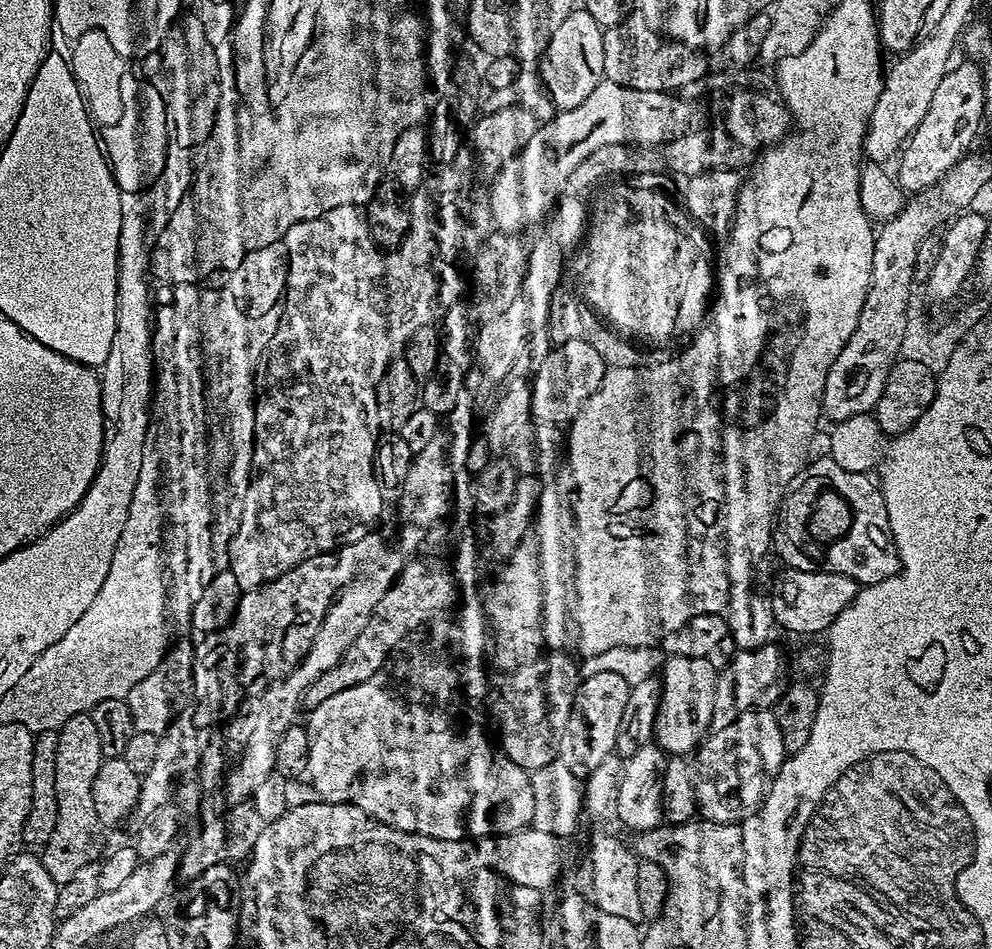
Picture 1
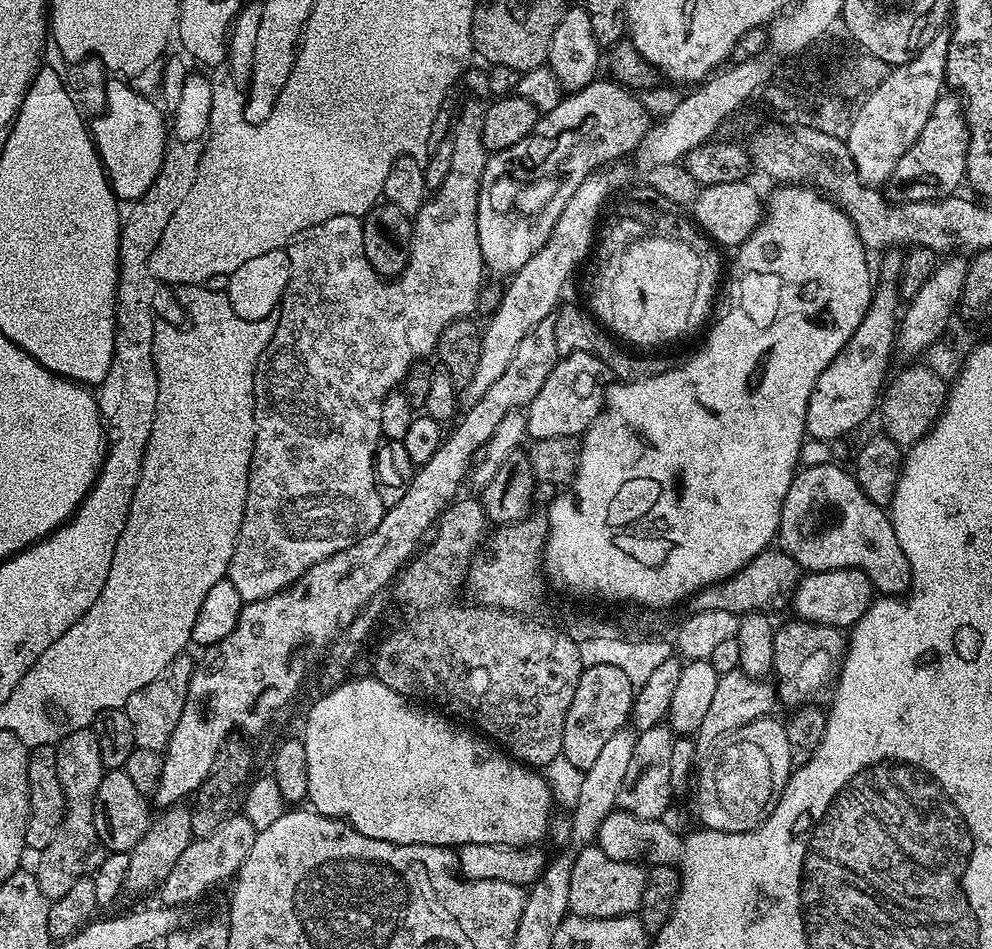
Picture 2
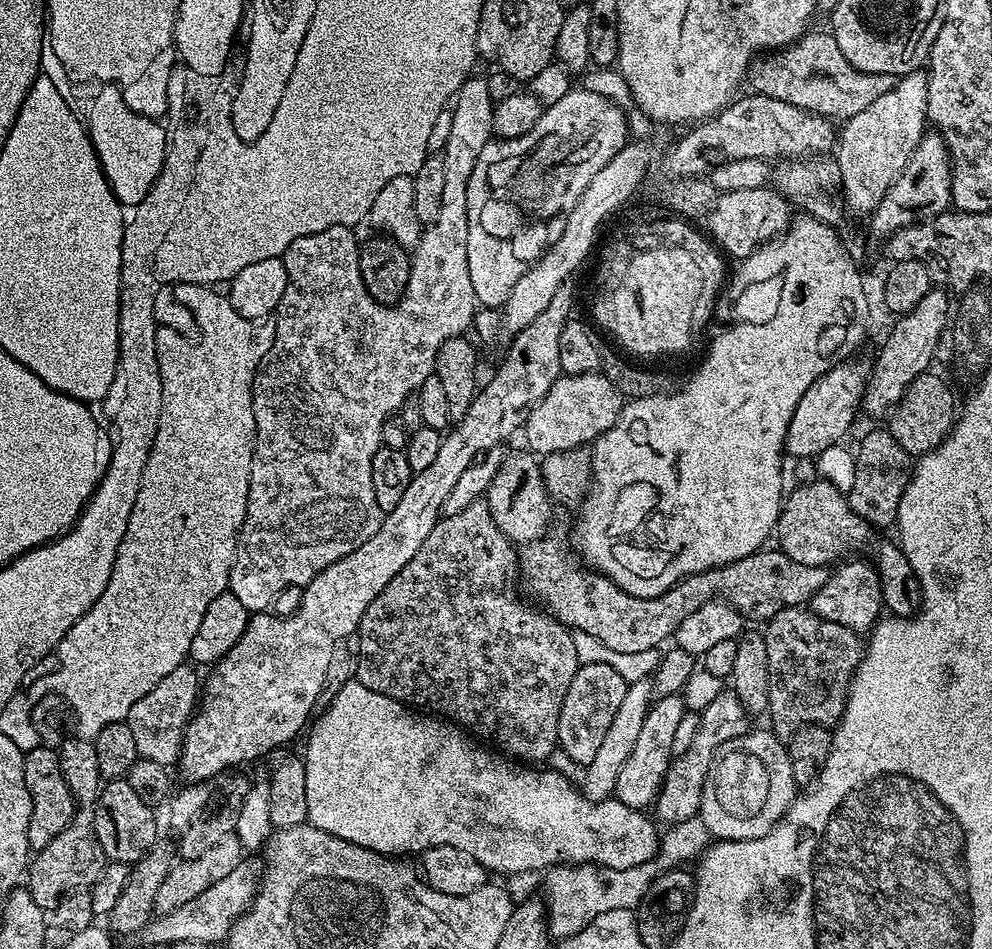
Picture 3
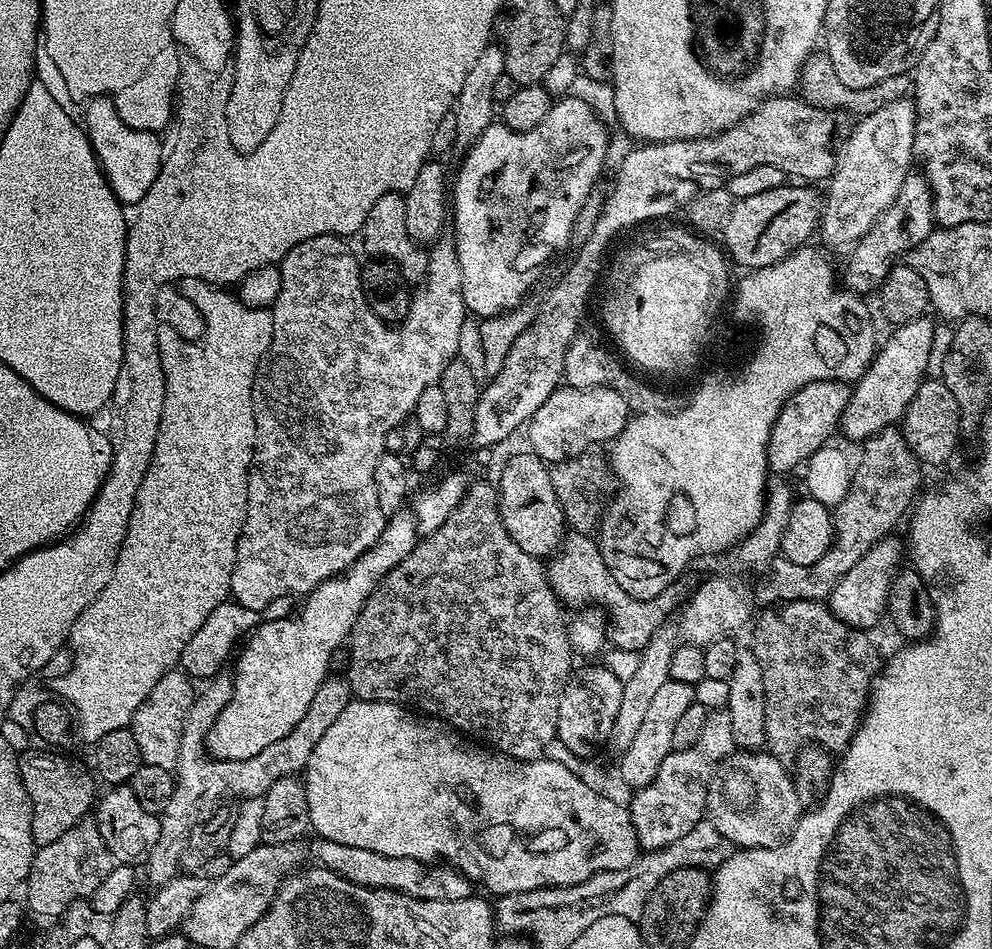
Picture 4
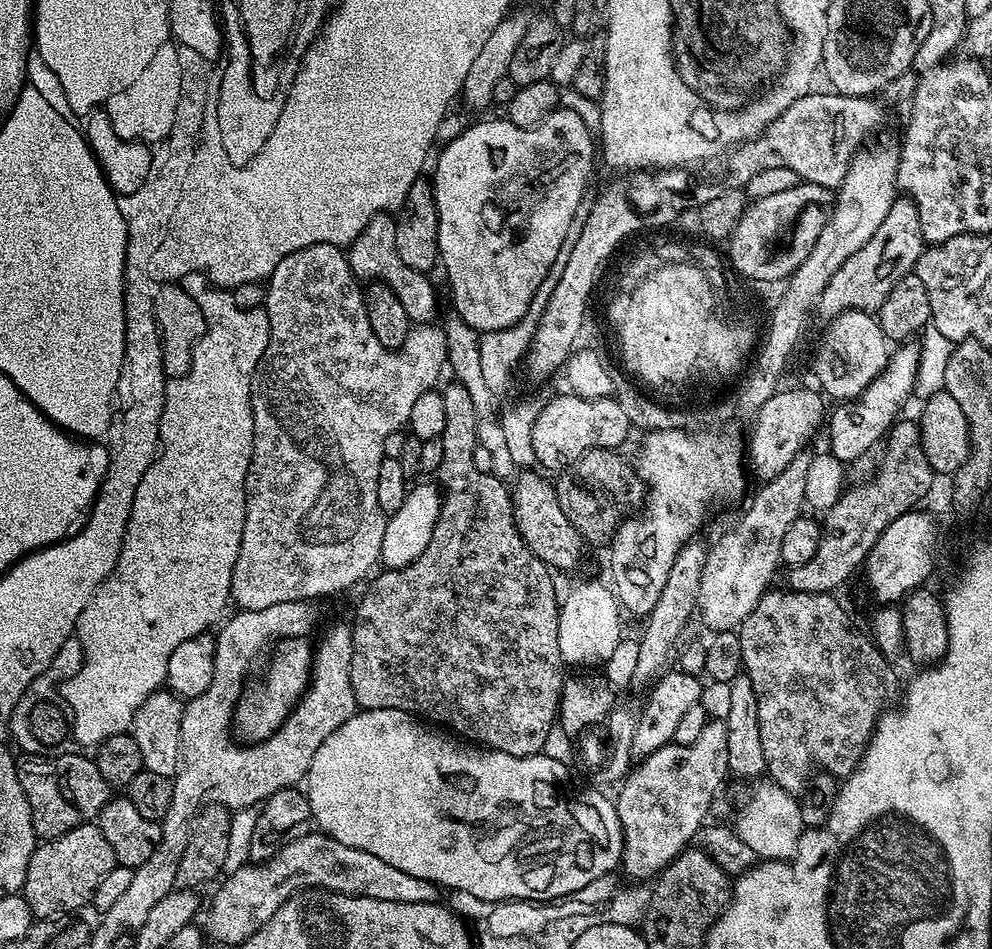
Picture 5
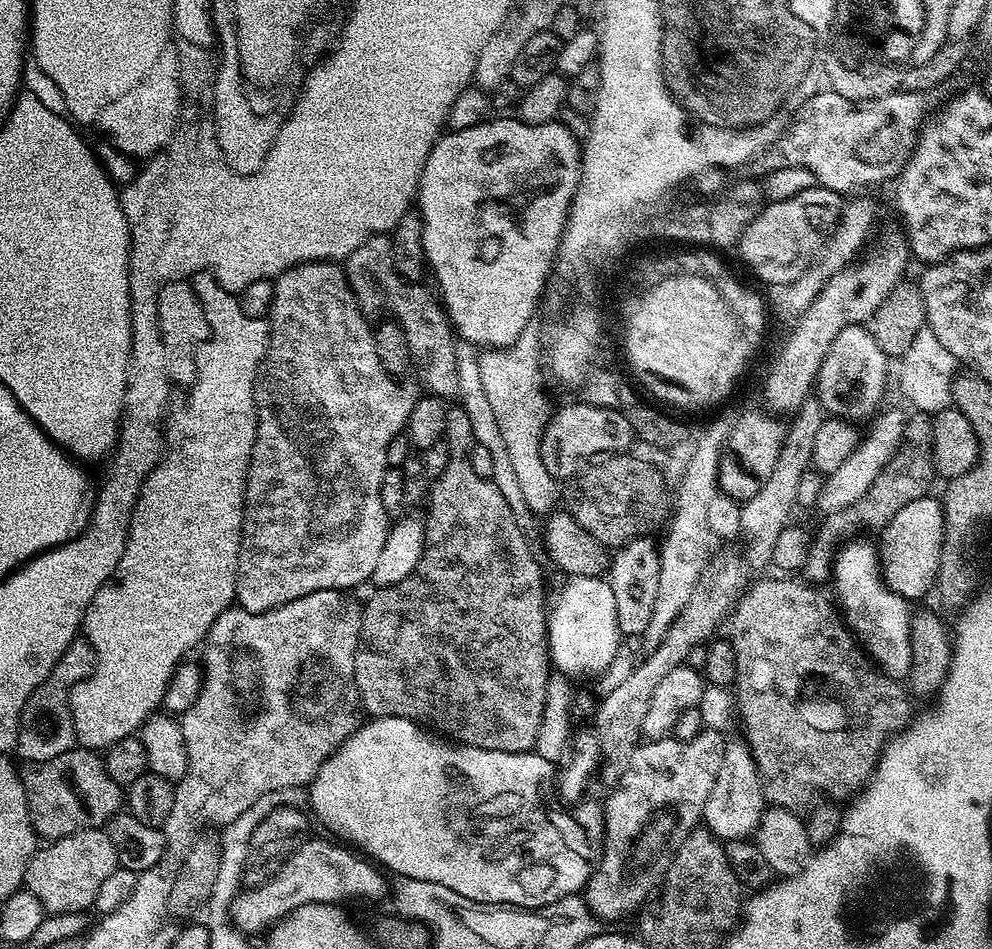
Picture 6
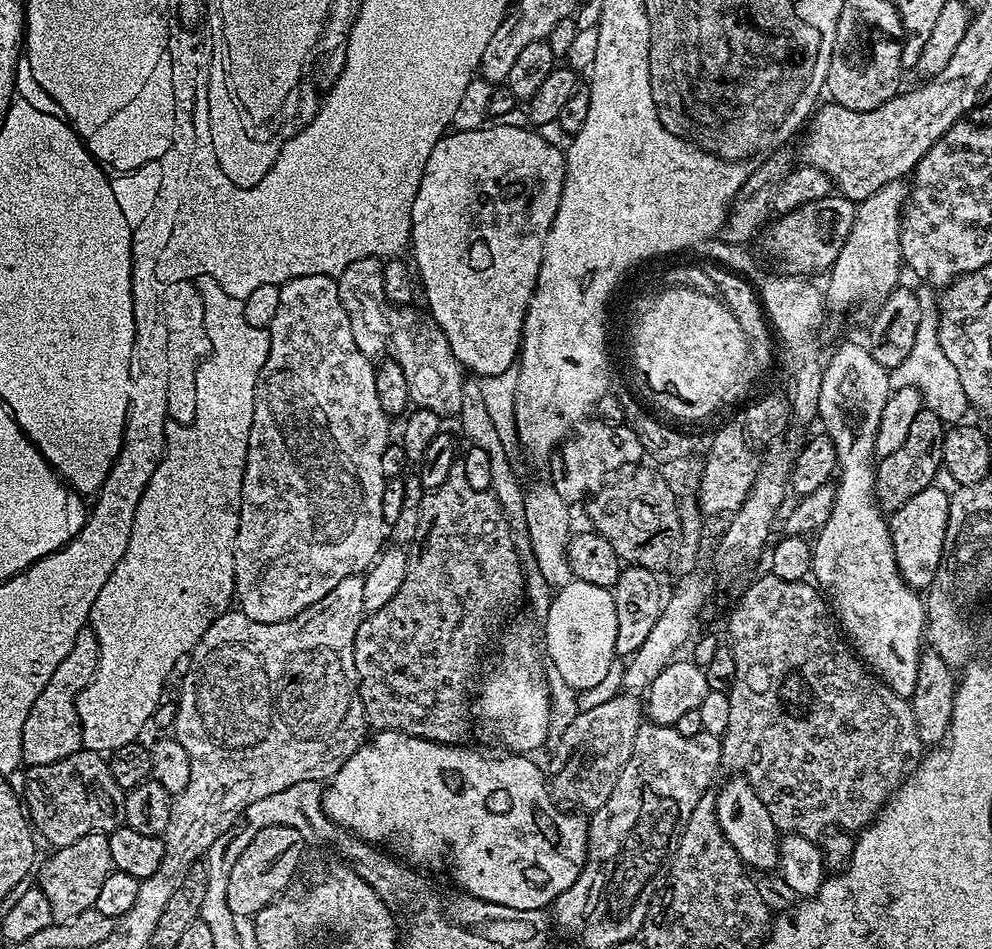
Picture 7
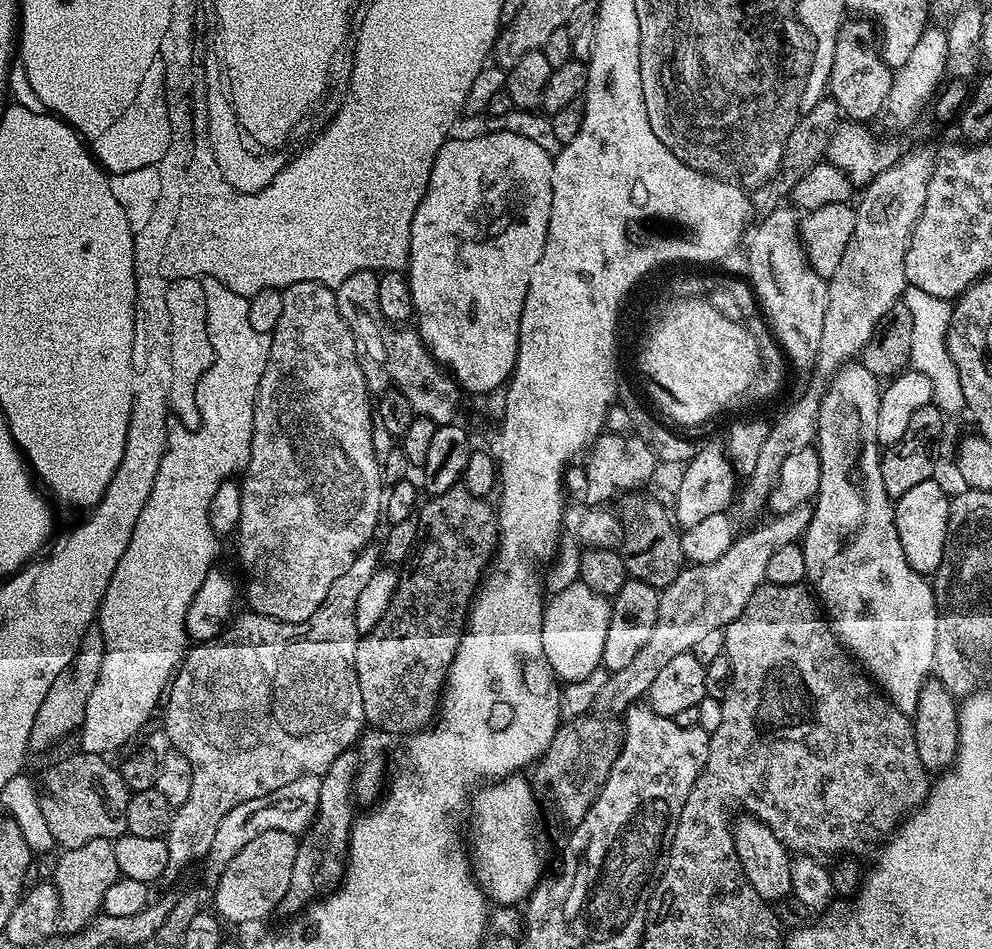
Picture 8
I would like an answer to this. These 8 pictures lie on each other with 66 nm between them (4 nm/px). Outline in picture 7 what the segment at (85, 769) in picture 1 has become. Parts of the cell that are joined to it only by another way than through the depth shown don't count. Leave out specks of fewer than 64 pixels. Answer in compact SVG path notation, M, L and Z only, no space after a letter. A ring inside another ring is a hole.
M102 832L86 834L78 838L78 842L70 842L70 846L62 846L51 854L53 856L44 865L39 865L38 886L50 901L53 921L78 918L82 910L90 910L96 906L102 882L106 882L108 875L114 871L108 837Z

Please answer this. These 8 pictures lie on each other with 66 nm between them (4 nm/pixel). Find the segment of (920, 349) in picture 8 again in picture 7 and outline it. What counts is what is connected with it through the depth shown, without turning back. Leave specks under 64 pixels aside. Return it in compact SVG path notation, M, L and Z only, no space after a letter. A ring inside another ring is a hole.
M920 286L915 289L916 297L922 310L922 318L918 322L918 335L914 338L914 346L910 346L910 358L906 365L908 372L907 387L917 388L924 400L924 407L934 410L938 418L944 420L945 425L955 426L965 419L970 412L970 405L966 398L966 390L962 390L962 382L958 382L958 370L950 363L950 358L942 354L942 346L938 342L938 300L932 297L933 289Z

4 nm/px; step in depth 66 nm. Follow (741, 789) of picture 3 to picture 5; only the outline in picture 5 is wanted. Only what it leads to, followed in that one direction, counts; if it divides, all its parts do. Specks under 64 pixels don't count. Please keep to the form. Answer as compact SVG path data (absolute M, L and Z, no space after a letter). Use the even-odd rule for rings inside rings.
M770 778L757 779L749 788L752 789L740 808L741 812L736 816L734 831L760 860L790 860L795 856L801 834L805 831L797 797L782 790L782 786Z

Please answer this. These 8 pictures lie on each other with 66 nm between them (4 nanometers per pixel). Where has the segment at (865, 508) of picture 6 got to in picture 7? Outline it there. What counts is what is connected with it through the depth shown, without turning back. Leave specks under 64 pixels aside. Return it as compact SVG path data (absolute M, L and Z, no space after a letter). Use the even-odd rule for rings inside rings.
M922 407L918 415L914 417L914 423L910 425L910 434L900 449L894 450L894 454L883 457L875 465L876 470L876 503L885 513L896 512L919 494L921 490L933 487L937 483L936 475L941 475L944 459L942 458L942 442L946 425L934 410Z

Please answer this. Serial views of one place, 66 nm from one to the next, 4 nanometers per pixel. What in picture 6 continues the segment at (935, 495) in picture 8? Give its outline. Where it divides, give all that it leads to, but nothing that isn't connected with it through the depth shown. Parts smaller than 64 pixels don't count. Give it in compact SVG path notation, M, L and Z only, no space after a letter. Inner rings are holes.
M929 494L918 498L918 502L902 506L902 510L898 510L898 514L894 514L894 518L890 518L888 525L879 533L878 555L884 584L909 602L922 599L936 587L944 541L944 505L934 497Z

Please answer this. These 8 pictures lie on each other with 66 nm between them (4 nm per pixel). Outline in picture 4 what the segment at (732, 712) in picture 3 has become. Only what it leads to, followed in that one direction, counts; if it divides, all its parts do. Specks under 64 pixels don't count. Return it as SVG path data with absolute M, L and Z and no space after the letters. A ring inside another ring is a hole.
M727 710L709 711L706 727L698 734L698 742L686 750L673 750L654 774L650 786L635 789L630 803L632 821L644 850L655 850L678 842L682 834L690 834L700 820L705 819L708 807L708 787L716 768L727 756L737 751L732 733L732 723Z

